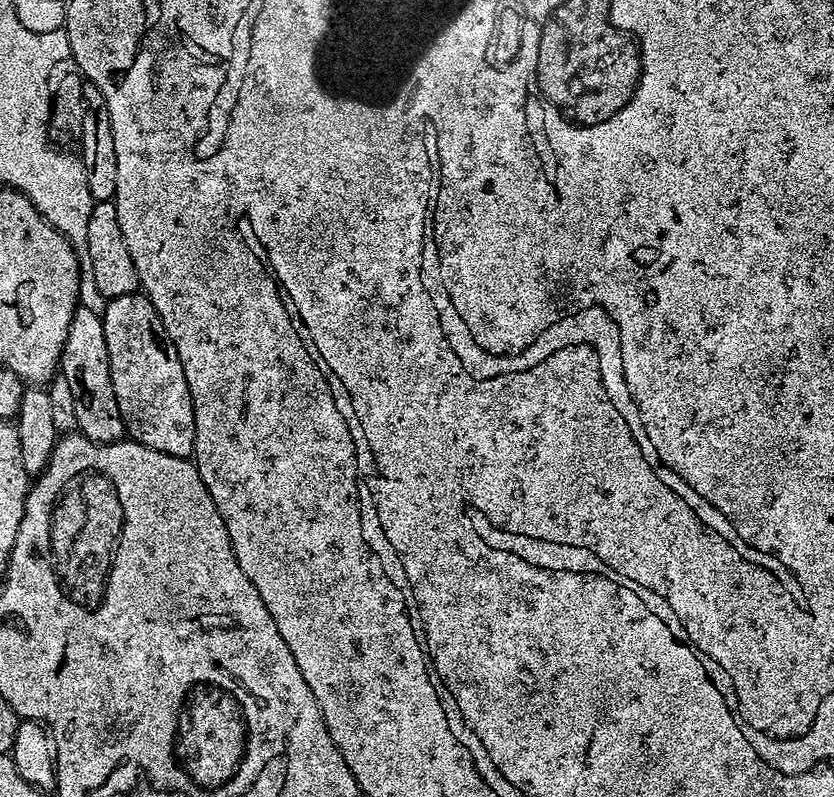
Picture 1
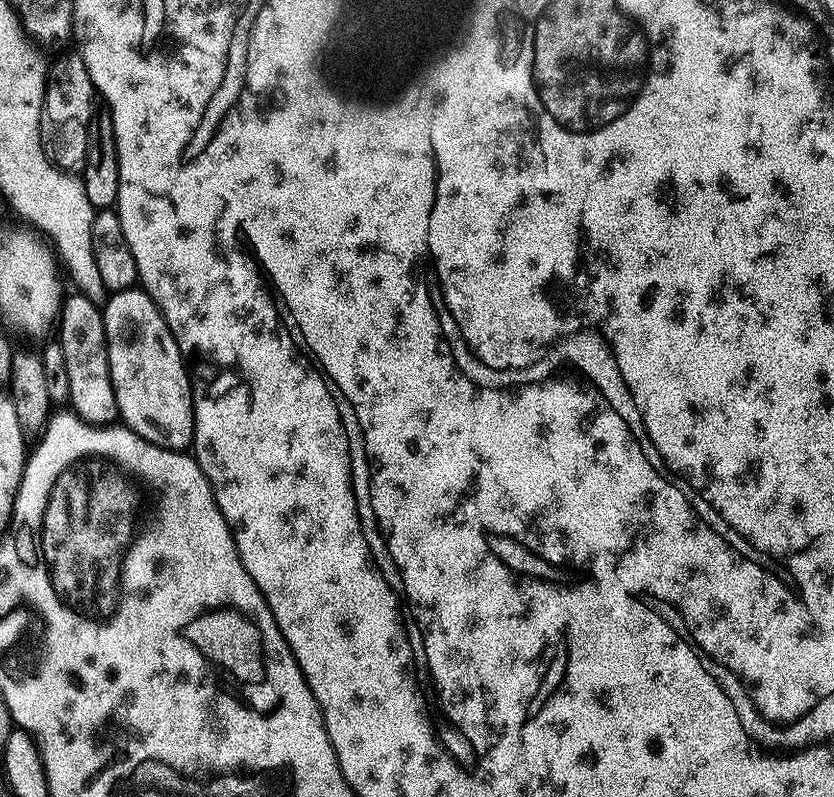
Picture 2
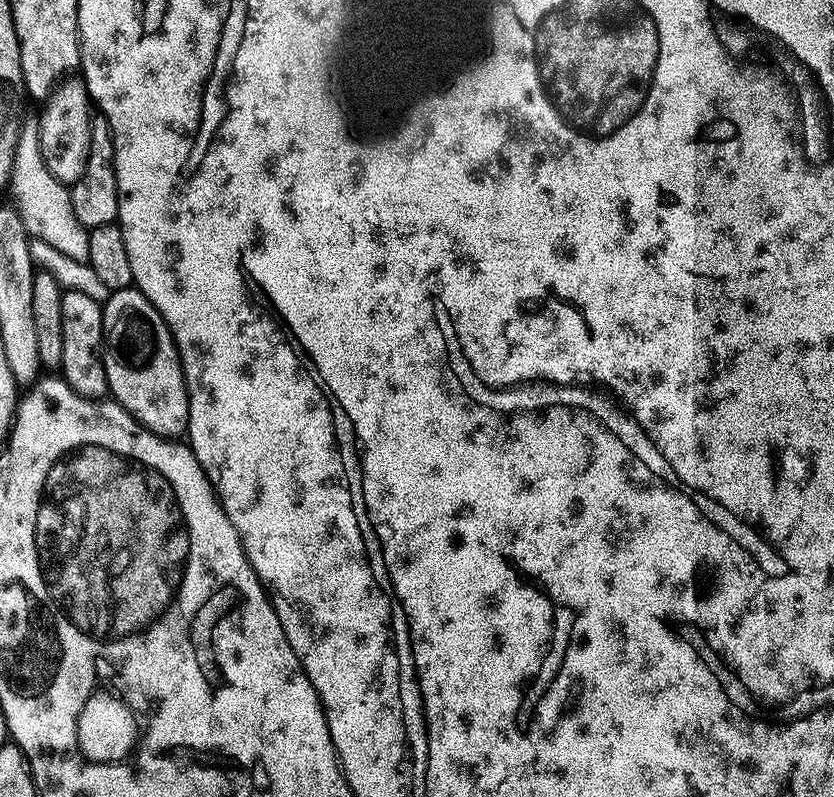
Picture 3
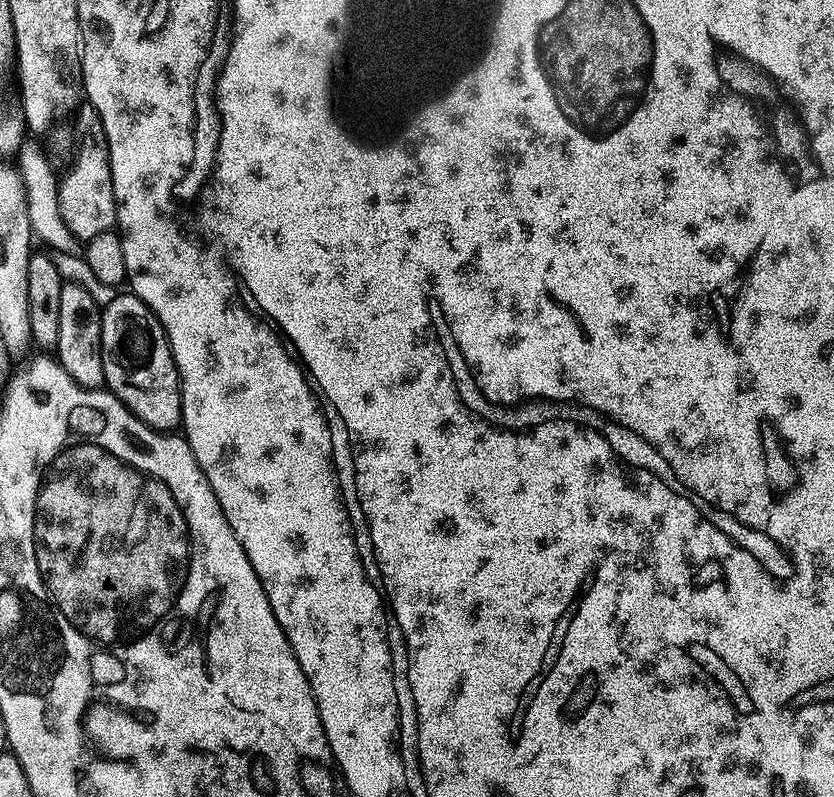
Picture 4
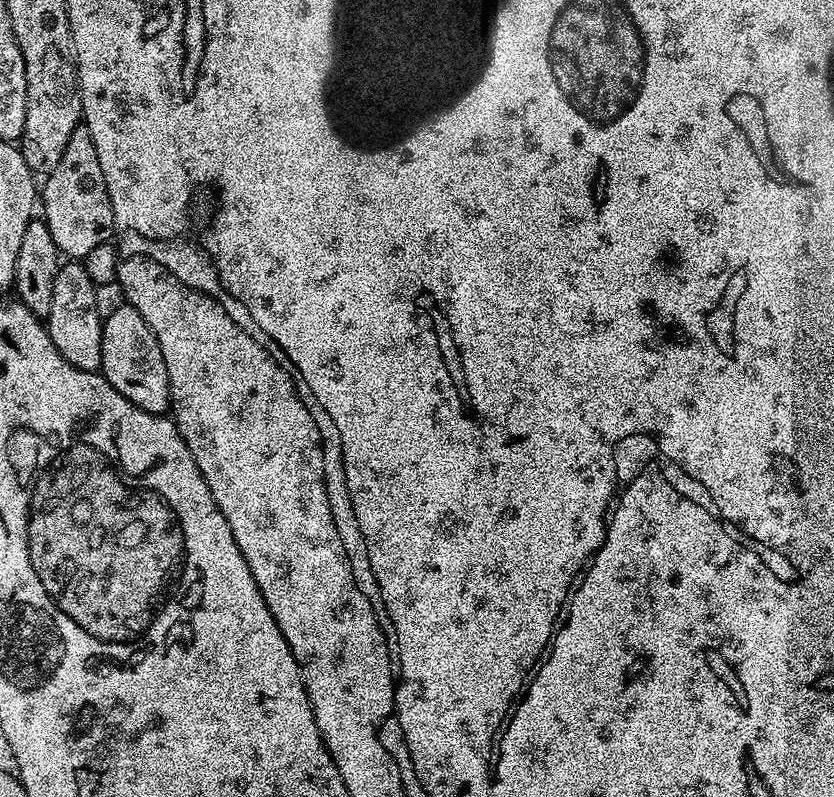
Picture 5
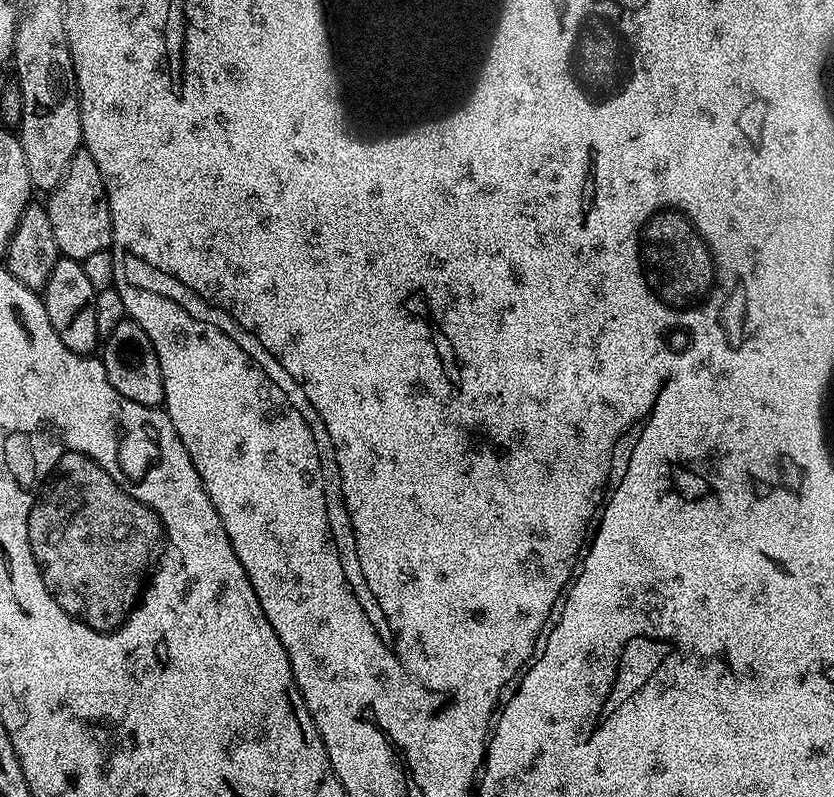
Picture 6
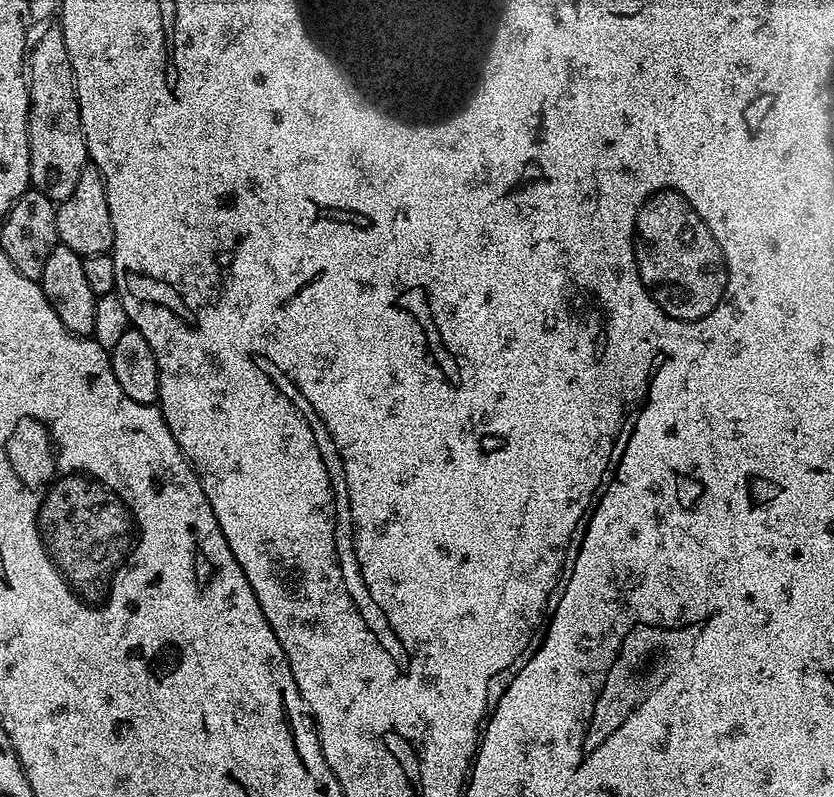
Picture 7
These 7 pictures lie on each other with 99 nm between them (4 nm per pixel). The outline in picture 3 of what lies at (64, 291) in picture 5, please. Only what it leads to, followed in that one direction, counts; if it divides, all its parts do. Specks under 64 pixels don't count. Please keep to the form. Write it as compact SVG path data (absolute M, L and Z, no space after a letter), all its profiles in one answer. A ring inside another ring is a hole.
M65 292L62 298L62 379L87 400L102 400L109 395L104 369L104 310L101 301L86 294Z

